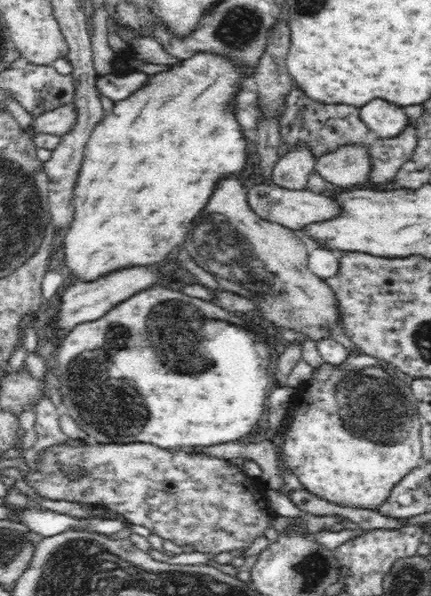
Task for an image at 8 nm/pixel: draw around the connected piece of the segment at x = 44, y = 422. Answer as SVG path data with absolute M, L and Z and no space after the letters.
M49 397L40 398L35 406L35 432L38 449L46 450L50 446L66 443L69 437L62 432L60 428L59 417L61 416L61 407L56 407Z

